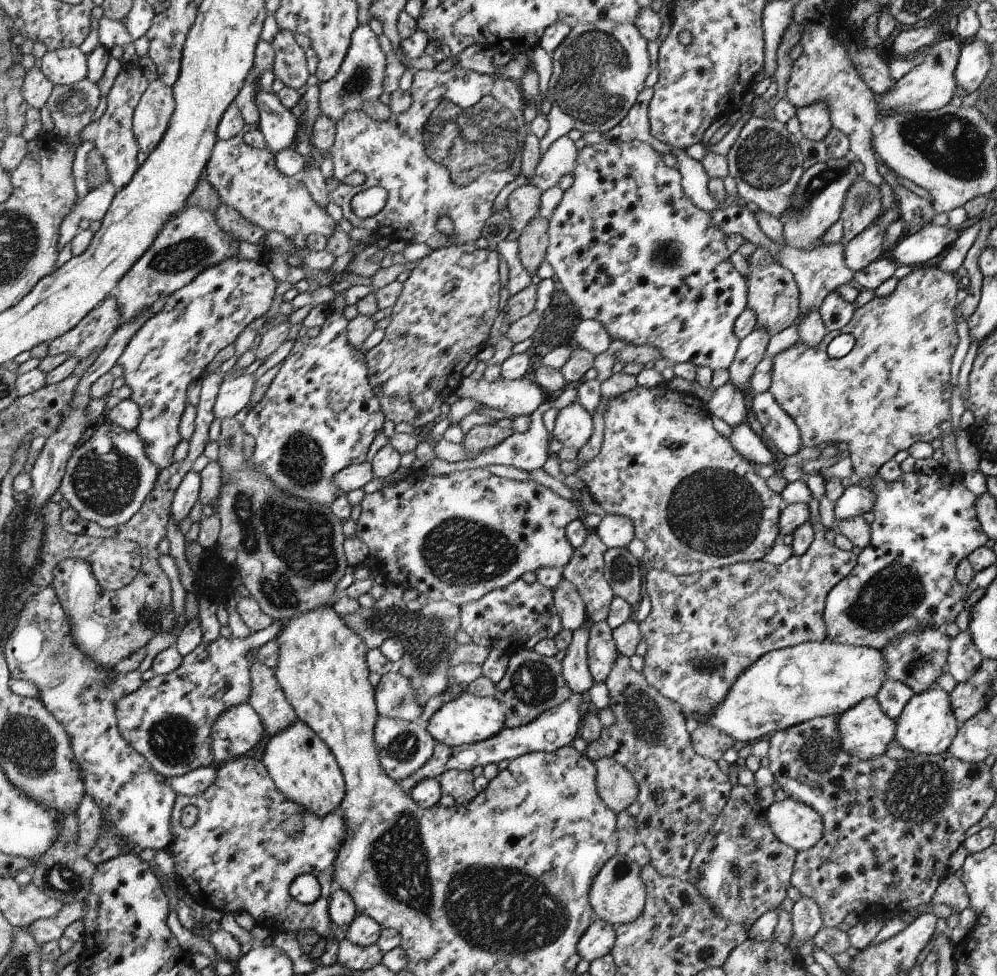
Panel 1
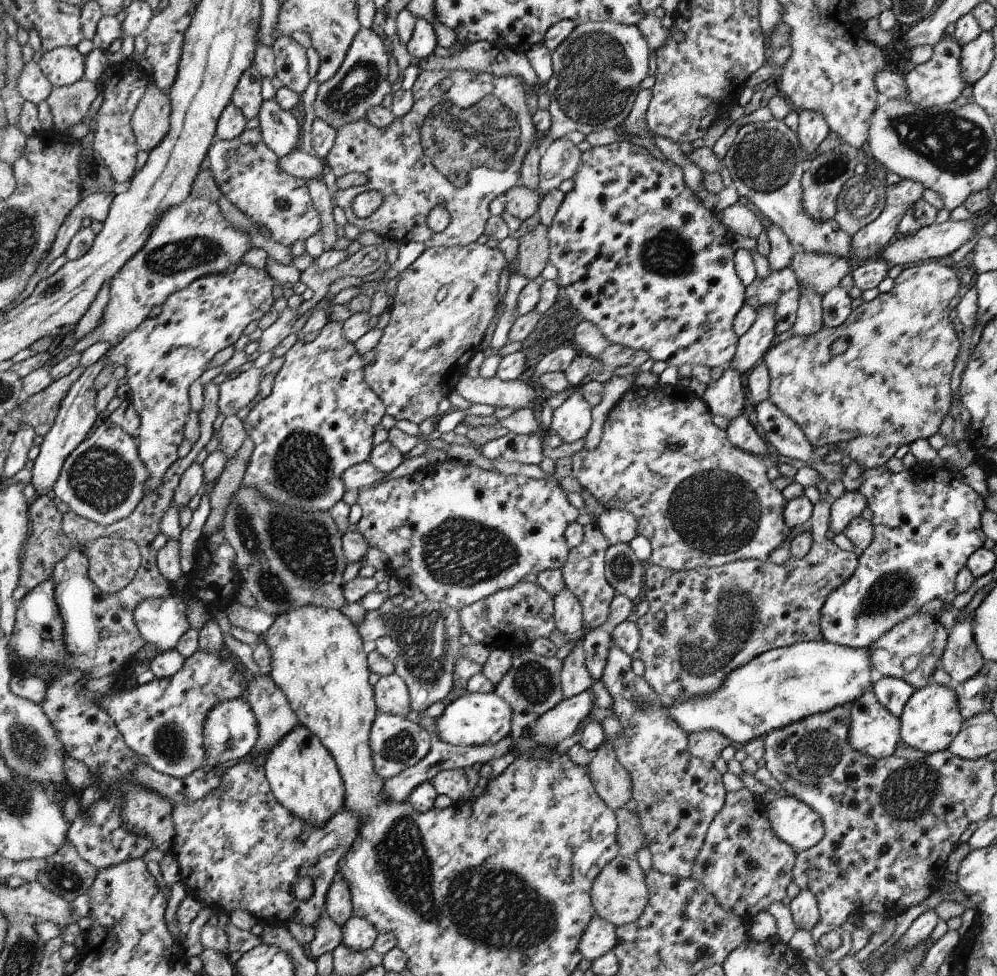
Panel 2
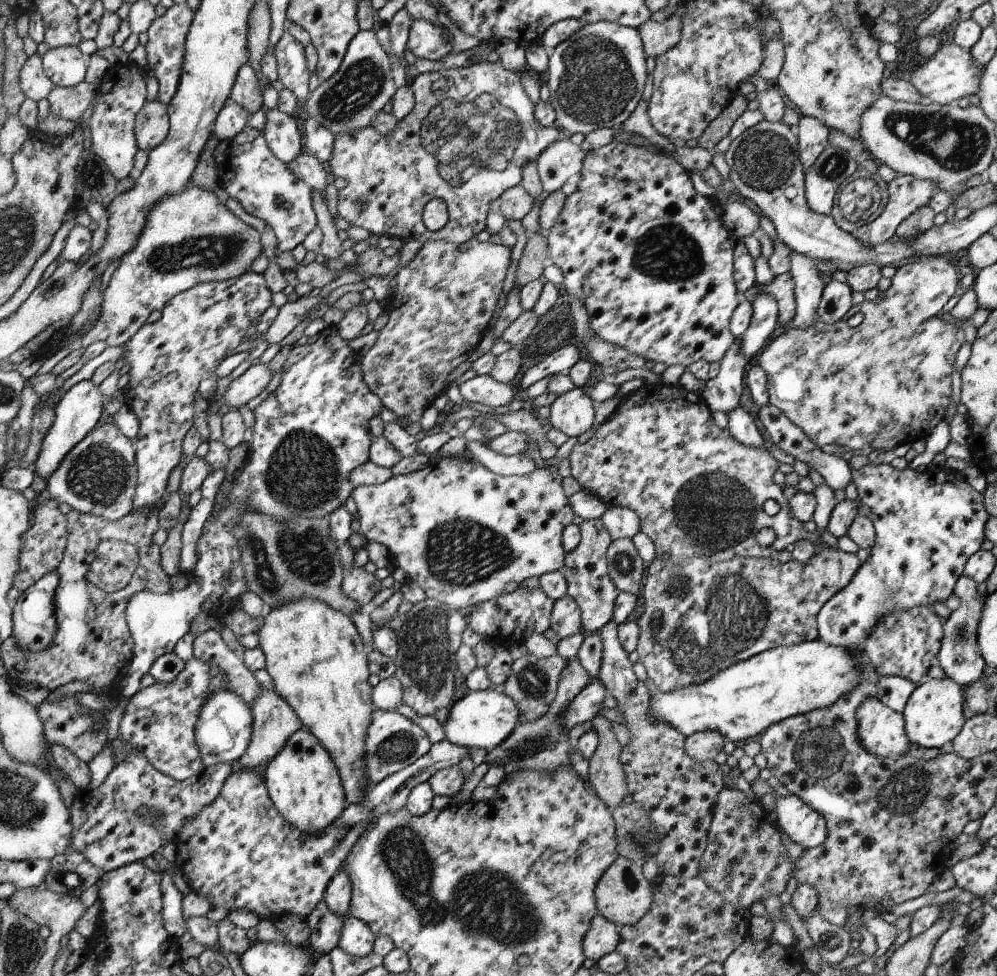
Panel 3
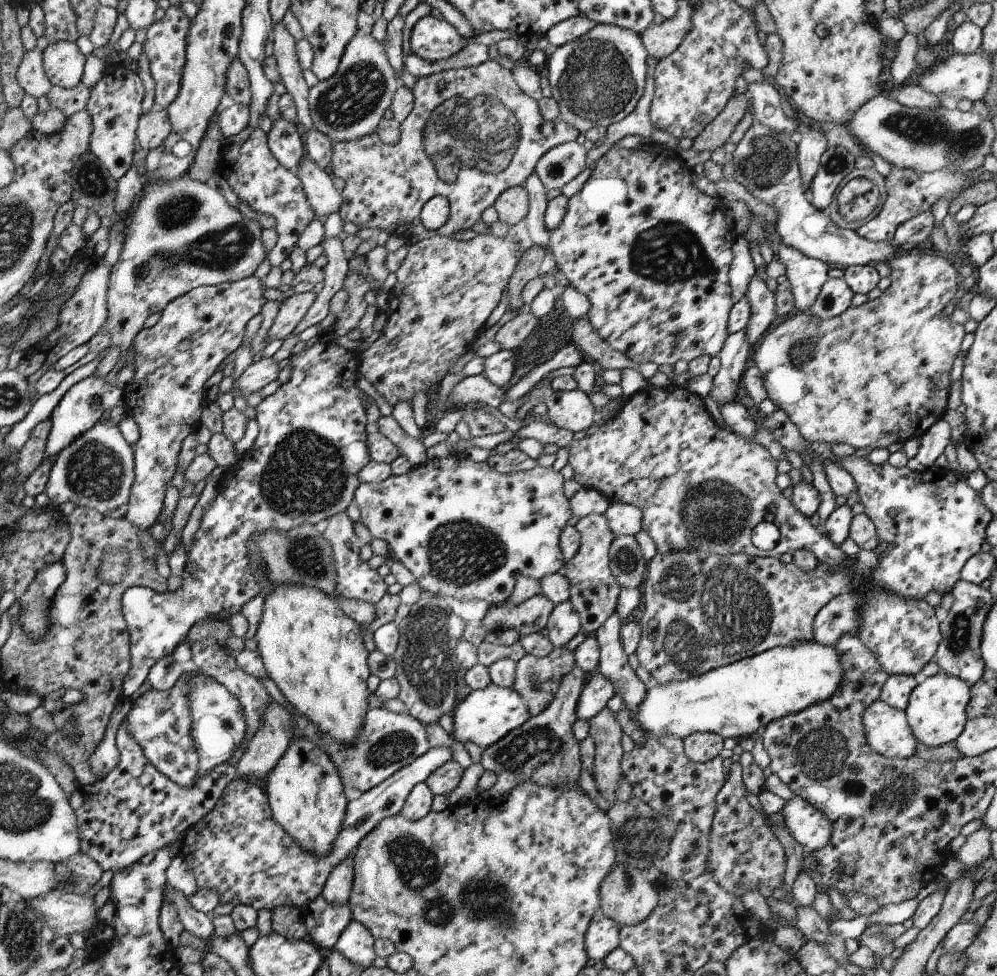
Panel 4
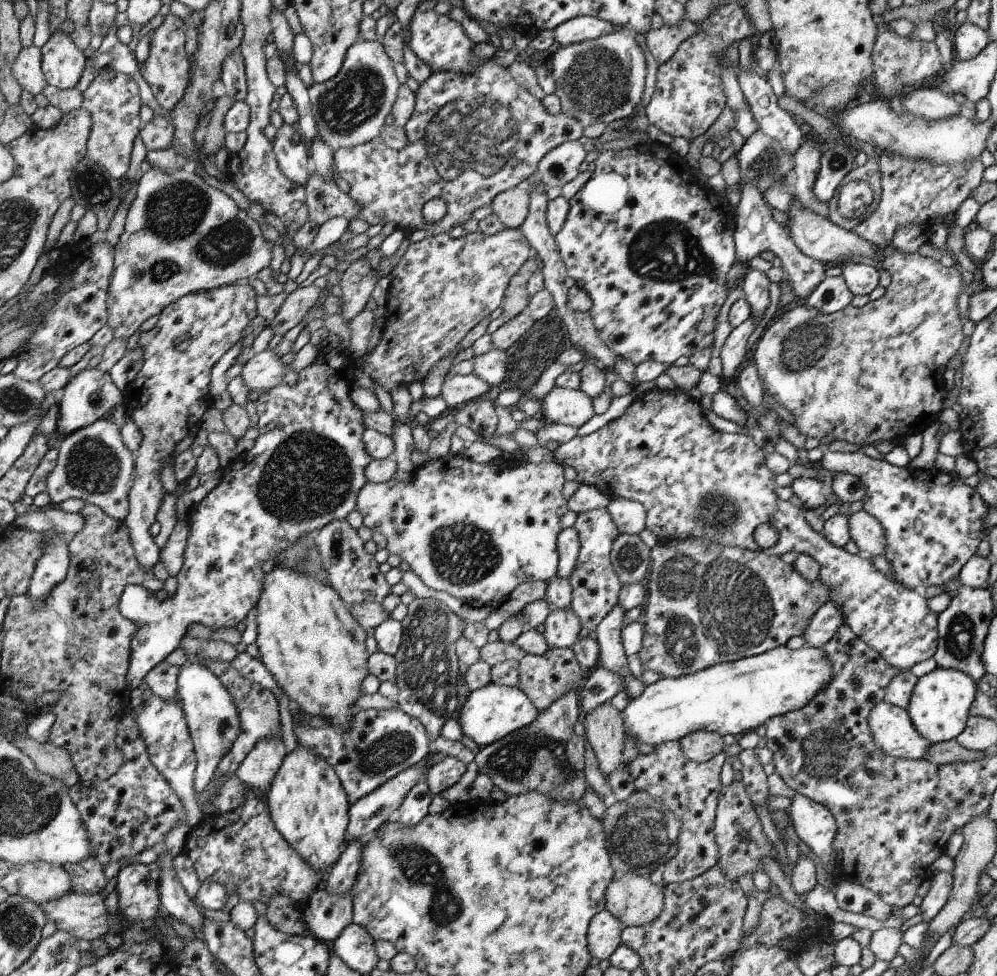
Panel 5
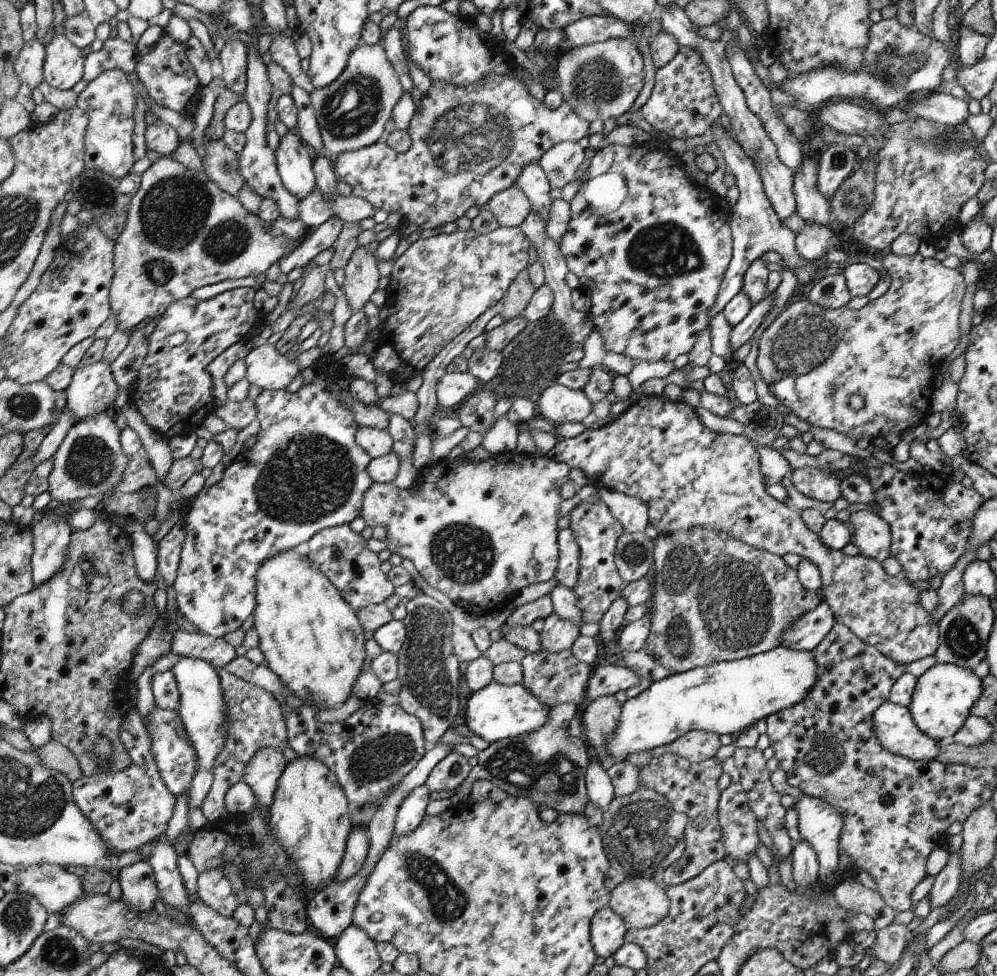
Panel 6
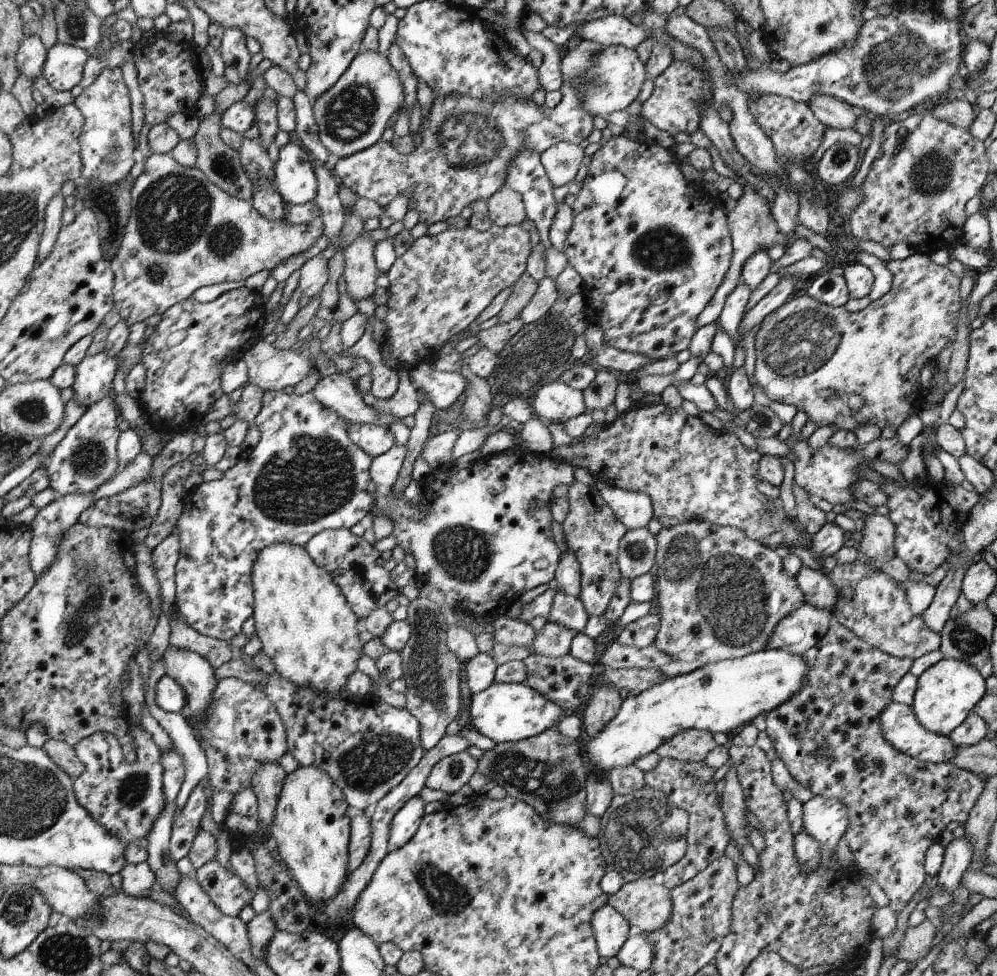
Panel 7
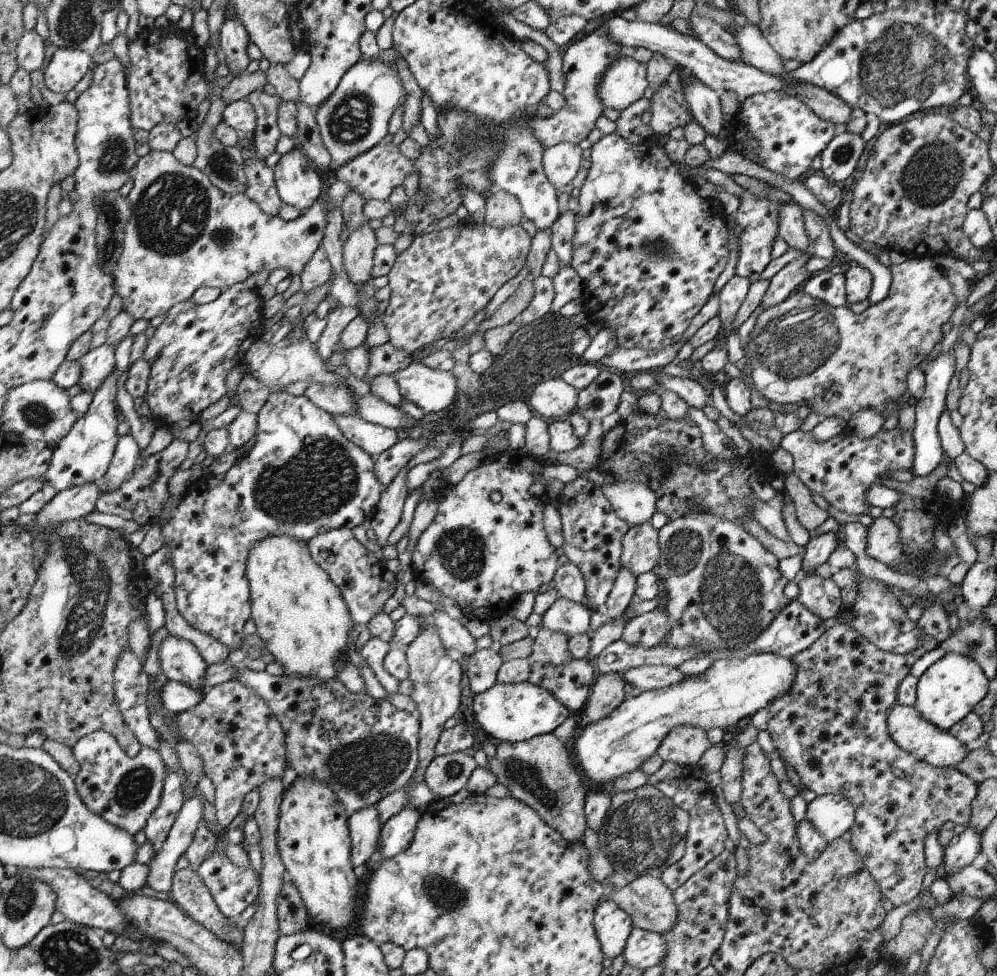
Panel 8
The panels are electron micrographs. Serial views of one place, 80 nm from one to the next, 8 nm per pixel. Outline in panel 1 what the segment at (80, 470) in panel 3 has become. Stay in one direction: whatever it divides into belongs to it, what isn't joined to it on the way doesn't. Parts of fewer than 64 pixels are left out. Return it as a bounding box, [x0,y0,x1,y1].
[58,422,160,529]

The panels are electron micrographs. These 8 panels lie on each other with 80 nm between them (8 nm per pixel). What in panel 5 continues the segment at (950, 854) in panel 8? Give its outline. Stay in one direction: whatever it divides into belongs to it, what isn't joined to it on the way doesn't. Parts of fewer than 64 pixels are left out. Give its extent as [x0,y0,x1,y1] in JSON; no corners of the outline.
[919,872,953,920]

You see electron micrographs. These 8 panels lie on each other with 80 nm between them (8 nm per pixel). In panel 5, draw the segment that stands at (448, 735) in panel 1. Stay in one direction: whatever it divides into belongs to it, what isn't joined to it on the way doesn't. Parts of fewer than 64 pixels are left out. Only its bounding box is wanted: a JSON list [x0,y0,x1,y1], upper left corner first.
[457,680,539,748]

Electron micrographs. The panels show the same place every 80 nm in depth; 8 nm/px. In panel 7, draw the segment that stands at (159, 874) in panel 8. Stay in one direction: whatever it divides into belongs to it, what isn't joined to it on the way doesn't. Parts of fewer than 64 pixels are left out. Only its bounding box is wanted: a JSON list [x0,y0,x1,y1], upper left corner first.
[169,778,210,863]

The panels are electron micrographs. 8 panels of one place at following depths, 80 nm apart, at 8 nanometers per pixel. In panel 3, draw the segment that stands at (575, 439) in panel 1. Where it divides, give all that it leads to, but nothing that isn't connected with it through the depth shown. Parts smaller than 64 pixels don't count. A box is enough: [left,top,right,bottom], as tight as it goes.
[546,386,594,438]

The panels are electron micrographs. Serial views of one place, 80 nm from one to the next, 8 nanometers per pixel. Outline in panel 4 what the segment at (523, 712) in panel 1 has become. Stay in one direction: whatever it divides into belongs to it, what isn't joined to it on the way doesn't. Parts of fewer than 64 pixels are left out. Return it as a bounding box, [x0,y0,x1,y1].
[510,647,575,717]

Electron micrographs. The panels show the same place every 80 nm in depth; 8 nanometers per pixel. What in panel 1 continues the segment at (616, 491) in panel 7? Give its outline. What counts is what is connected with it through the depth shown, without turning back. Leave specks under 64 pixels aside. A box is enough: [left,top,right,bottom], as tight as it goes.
[594,514,636,549]

